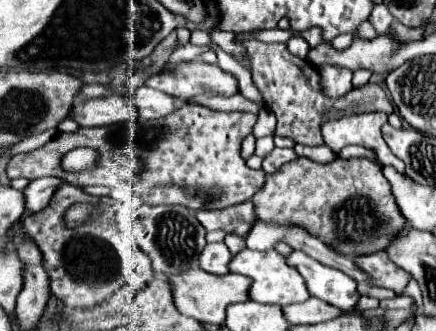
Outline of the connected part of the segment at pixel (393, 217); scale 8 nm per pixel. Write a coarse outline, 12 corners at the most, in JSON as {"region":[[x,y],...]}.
{"region":[[295,158],[267,174],[259,220],[349,258],[407,226],[367,158]]}

